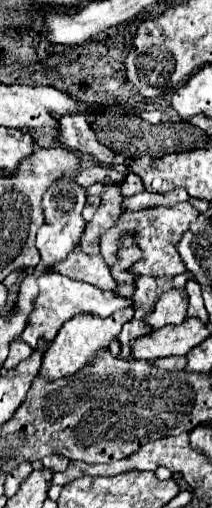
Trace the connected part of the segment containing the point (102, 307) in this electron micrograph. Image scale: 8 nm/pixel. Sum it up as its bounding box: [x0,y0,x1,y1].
[20,271,130,349]

